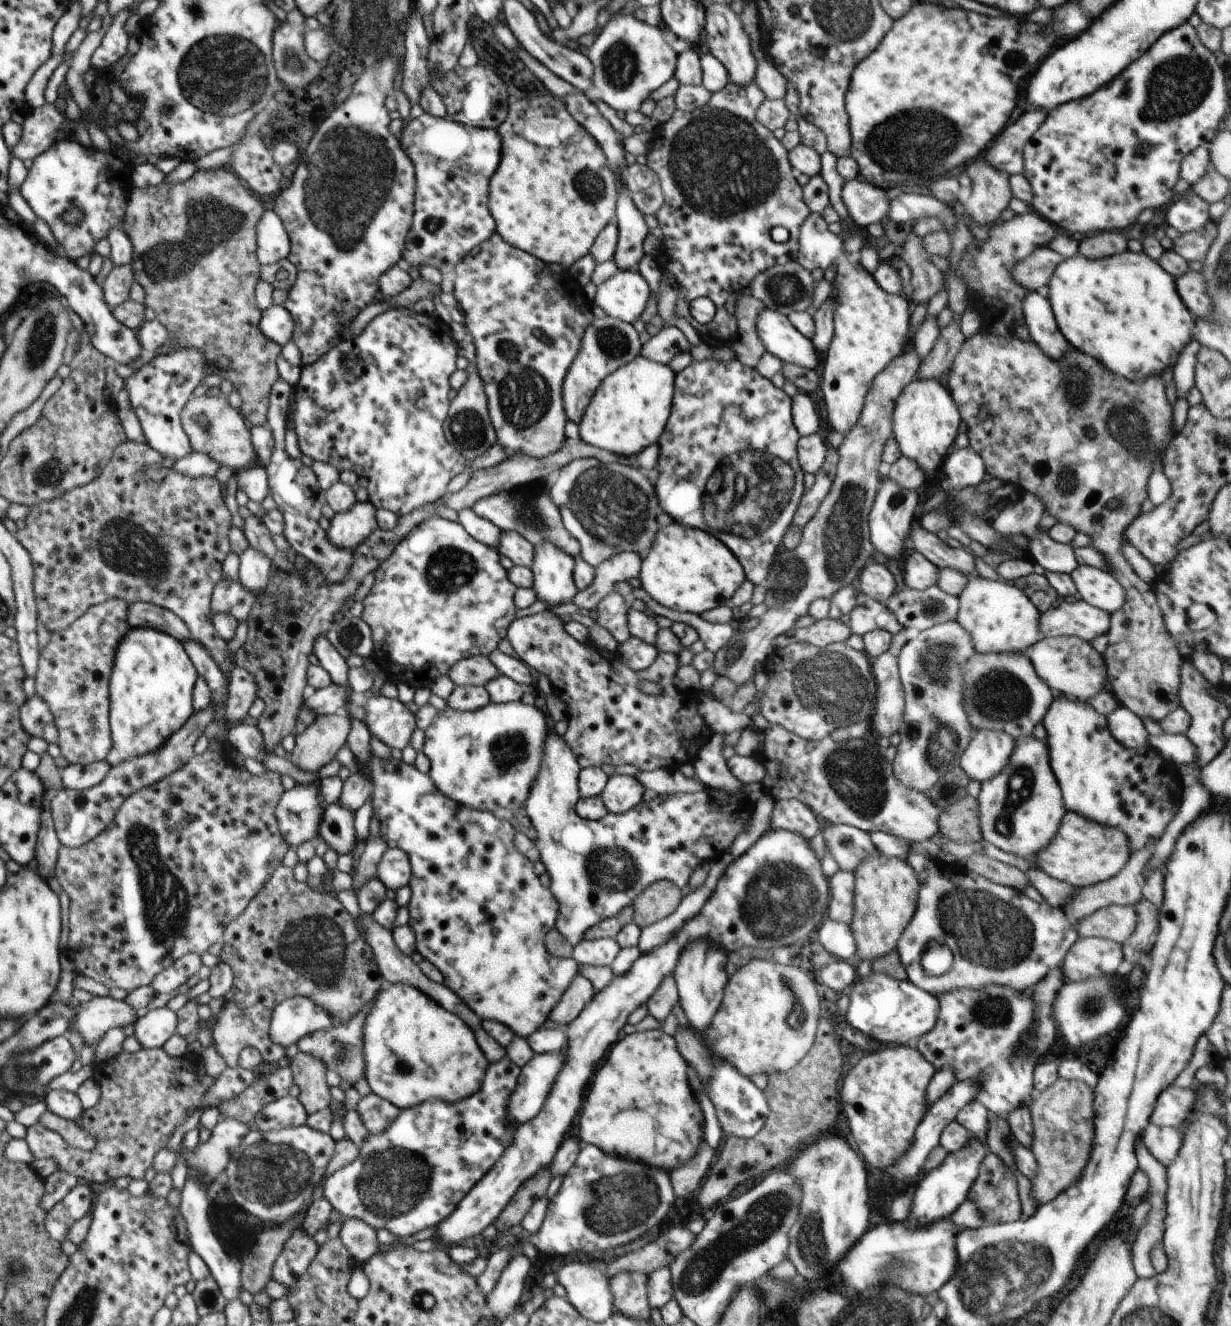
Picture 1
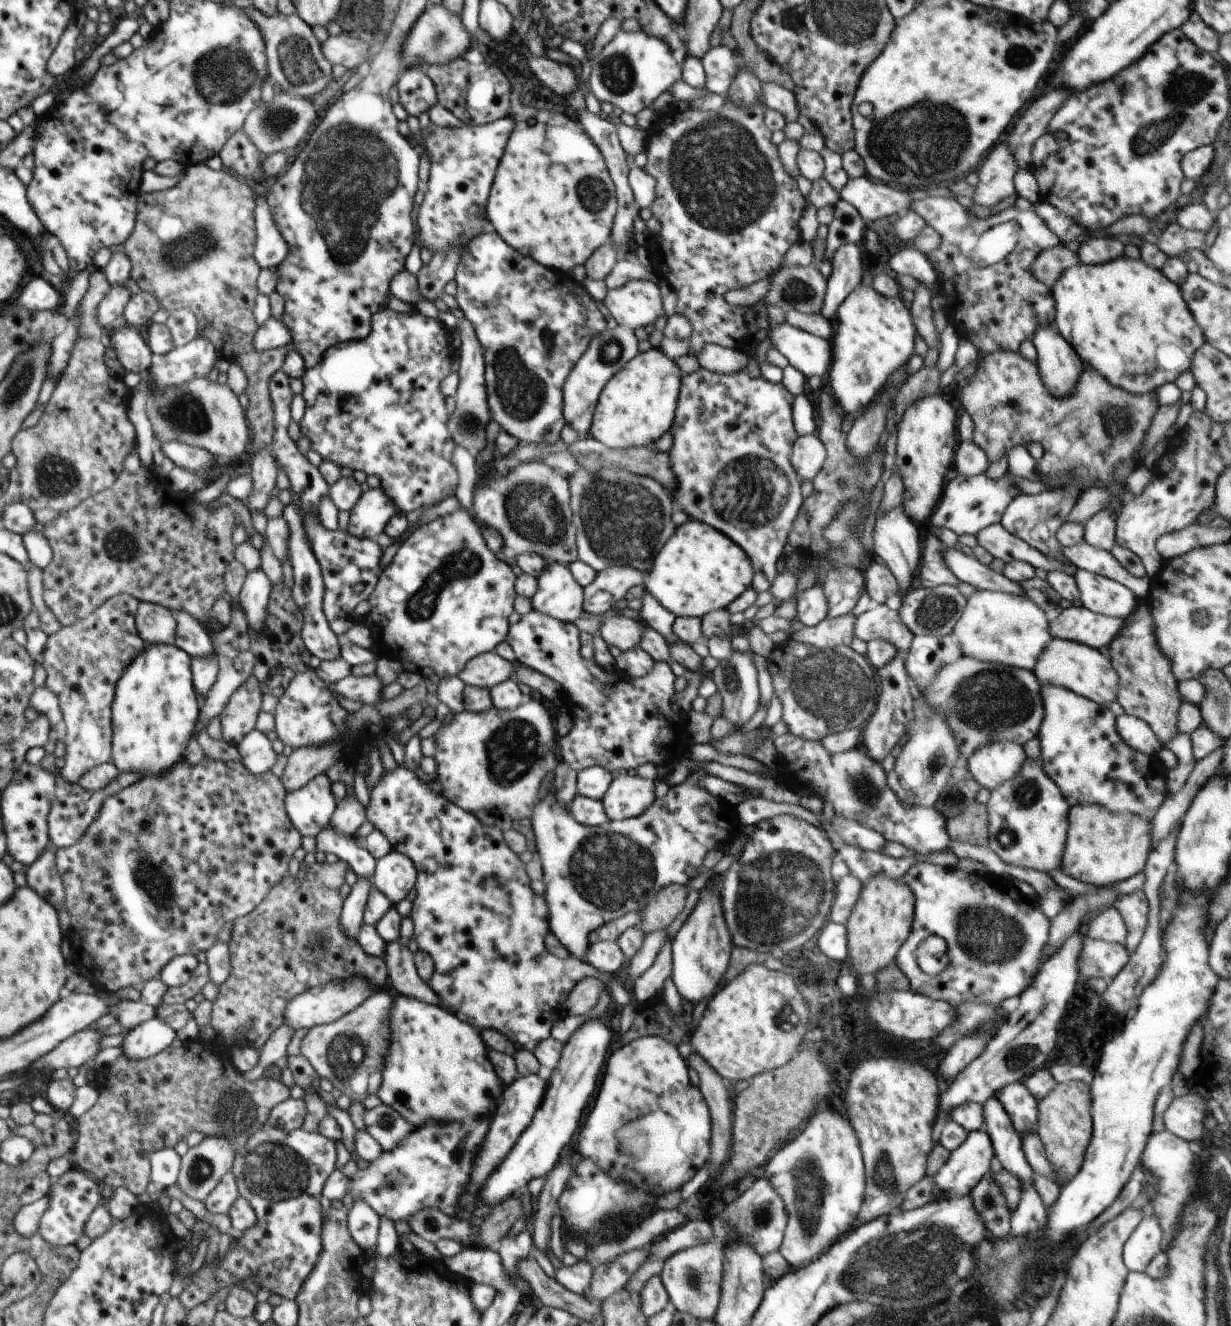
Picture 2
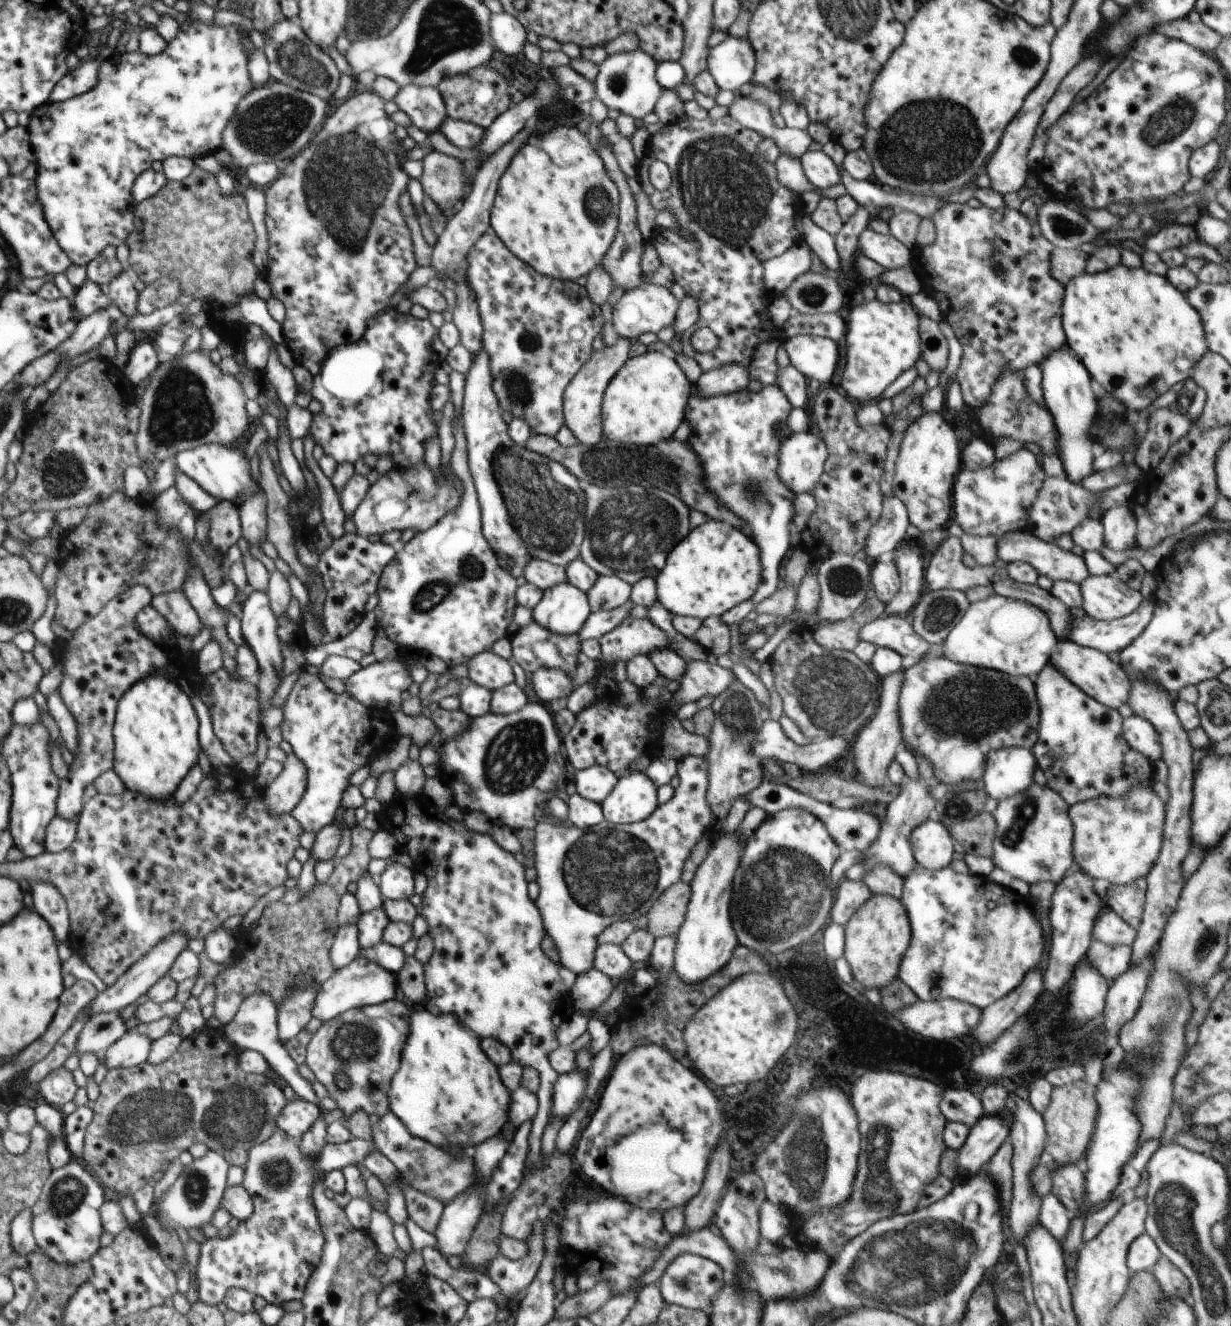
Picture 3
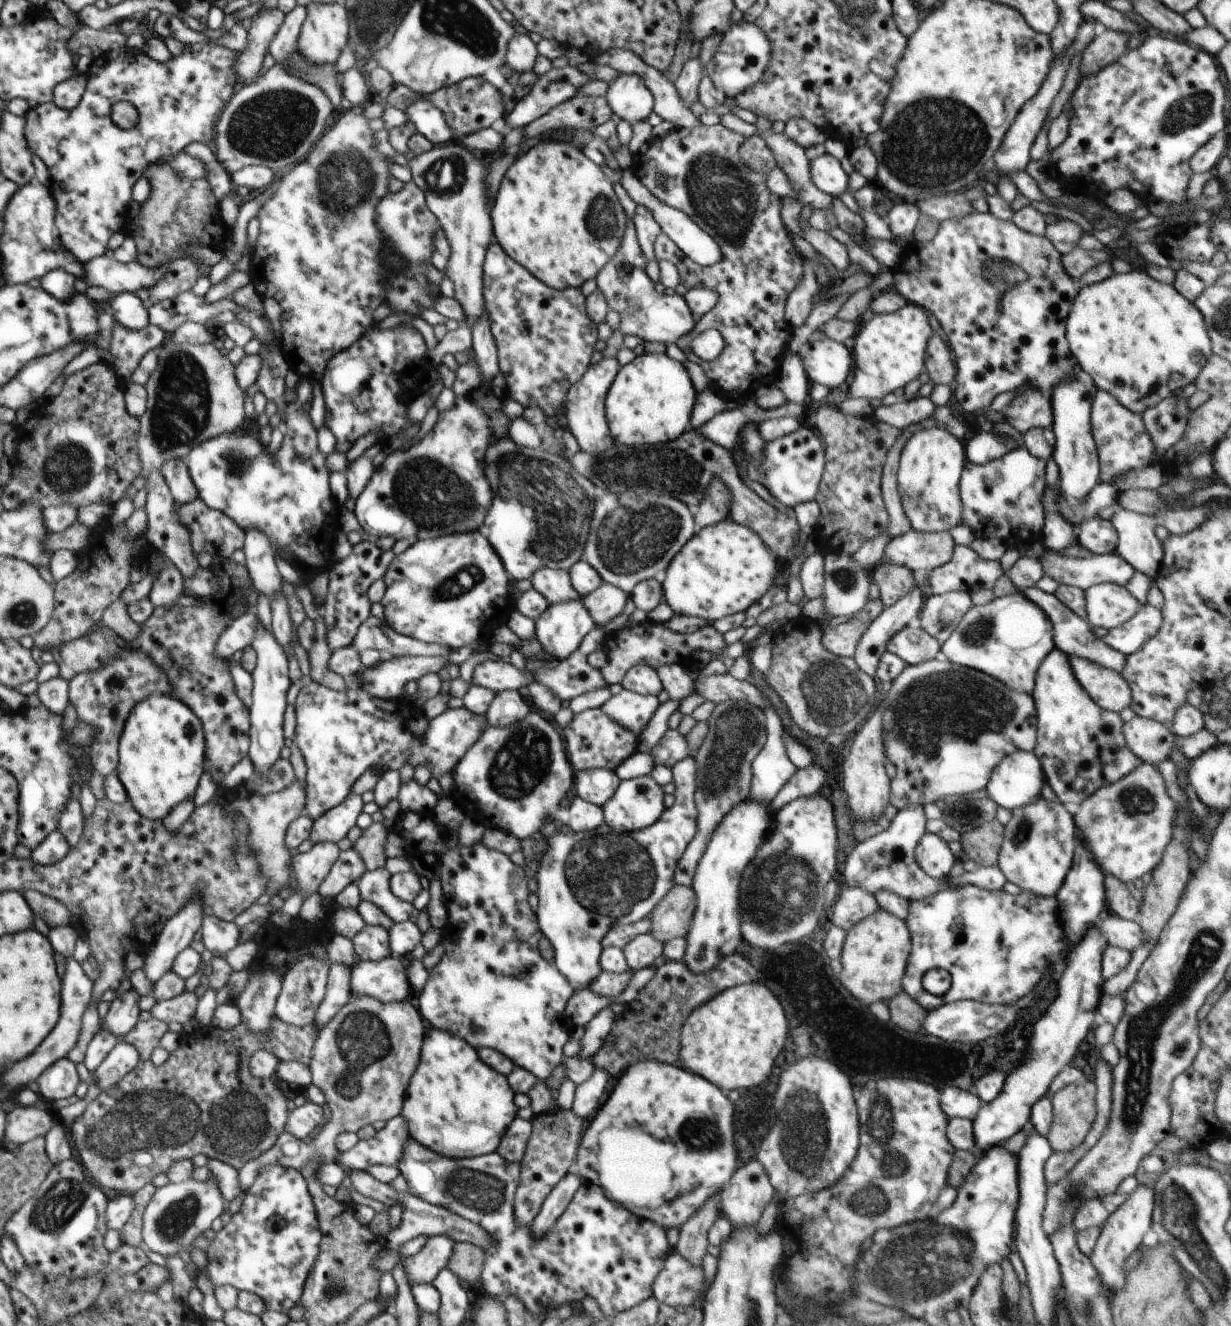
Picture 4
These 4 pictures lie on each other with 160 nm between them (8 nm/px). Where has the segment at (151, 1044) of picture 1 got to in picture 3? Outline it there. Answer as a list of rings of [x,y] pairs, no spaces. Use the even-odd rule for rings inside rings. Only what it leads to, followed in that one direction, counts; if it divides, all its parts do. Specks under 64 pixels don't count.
[[[128,1030],[119,1041],[116,1041],[102,1055],[108,1070],[129,1069],[146,1062],[150,1049],[151,1038],[142,1032]]]

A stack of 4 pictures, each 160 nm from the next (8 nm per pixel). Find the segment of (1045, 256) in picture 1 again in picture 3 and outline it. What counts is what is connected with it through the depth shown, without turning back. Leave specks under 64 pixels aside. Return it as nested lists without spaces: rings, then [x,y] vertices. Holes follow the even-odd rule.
[[[1053,248],[1051,254],[1051,275],[1061,282],[1068,284],[1073,278],[1085,272],[1089,254],[1078,249]]]

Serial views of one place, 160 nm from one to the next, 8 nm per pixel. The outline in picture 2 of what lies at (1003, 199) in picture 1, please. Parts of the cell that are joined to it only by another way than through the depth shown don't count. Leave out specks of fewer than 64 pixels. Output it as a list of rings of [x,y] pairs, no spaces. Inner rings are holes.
[[[1000,140],[980,166],[979,183],[972,197],[978,206],[988,208],[1015,194],[1014,177],[1019,166],[1006,140]]]

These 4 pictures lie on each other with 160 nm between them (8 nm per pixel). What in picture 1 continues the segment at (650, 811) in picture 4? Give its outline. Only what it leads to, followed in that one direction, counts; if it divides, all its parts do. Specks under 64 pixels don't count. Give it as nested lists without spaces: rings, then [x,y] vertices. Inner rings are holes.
[[[621,773],[609,777],[600,795],[608,813],[622,814],[642,802],[645,789],[636,777]]]

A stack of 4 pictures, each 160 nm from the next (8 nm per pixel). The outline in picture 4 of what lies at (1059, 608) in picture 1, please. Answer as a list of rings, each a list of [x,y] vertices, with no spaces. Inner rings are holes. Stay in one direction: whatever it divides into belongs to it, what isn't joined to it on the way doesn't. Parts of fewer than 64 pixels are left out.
[[[1149,603],[1141,605],[1138,612],[1115,629],[1100,632],[1101,639],[1126,656],[1137,653],[1156,633],[1163,623],[1160,609]]]

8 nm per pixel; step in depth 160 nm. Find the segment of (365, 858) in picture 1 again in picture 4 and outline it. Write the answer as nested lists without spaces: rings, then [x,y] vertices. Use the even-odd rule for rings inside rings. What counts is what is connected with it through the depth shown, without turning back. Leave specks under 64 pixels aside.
[[[334,963],[329,970],[327,991],[317,1008],[313,1024],[319,1032],[331,1022],[351,997],[351,970],[346,965]]]

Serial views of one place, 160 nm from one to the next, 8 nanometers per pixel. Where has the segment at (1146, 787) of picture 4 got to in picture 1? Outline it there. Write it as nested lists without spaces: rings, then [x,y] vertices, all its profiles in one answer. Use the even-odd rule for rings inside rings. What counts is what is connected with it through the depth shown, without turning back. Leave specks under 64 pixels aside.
[[[1067,811],[1051,843],[1031,859],[1052,878],[1079,890],[1115,877],[1126,866],[1130,855],[1129,838],[1120,827],[1100,825],[1095,820]]]

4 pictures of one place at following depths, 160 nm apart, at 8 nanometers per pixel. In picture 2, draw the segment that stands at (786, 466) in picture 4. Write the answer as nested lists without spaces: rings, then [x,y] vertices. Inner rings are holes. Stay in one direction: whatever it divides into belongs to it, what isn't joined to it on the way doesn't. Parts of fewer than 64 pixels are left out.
[[[806,435],[799,436],[794,441],[790,462],[801,482],[813,481],[823,467],[826,457],[824,443],[814,435]]]

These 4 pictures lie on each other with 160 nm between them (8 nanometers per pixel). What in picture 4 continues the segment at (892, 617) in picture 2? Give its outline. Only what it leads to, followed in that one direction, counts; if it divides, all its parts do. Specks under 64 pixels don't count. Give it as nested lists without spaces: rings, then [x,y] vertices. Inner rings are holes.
[[[906,625],[888,641],[887,650],[899,656],[907,665],[923,663],[935,658],[941,643],[922,628]]]

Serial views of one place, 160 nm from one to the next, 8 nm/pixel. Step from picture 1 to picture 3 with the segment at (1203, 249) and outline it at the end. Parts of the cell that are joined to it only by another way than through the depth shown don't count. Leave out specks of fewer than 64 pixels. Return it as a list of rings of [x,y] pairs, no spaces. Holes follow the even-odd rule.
[[[1170,222],[1167,228],[1148,237],[1144,245],[1147,248],[1146,250],[1160,254],[1168,248],[1180,248],[1196,238],[1198,238],[1198,236],[1194,226]]]

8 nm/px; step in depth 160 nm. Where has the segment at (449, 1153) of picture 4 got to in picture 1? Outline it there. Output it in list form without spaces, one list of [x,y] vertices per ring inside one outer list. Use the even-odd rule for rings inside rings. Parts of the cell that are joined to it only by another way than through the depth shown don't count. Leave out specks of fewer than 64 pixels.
[[[404,983],[387,984],[370,1005],[363,1028],[363,1053],[367,1066],[365,1078],[372,1093],[402,1110],[436,1099],[455,1103],[471,1097],[481,1089],[489,1065],[474,1031],[461,1018]]]

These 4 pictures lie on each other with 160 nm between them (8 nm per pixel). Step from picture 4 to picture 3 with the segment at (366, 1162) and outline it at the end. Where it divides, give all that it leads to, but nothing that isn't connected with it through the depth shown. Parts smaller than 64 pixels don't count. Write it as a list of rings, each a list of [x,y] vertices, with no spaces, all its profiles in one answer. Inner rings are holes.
[[[276,1130],[272,1133],[272,1136],[266,1140],[266,1142],[260,1143],[258,1146],[253,1146],[248,1151],[248,1162],[244,1166],[243,1181],[242,1186],[248,1191],[248,1194],[252,1197],[253,1202],[253,1211],[250,1217],[246,1220],[240,1221],[238,1228],[233,1230],[233,1233],[230,1237],[220,1238],[213,1237],[201,1244],[201,1251],[199,1254],[199,1261],[197,1266],[197,1291],[199,1292],[199,1300],[205,1302],[209,1305],[217,1305],[219,1302],[223,1302],[225,1297],[225,1292],[229,1288],[243,1288],[249,1293],[252,1293],[255,1296],[262,1296],[267,1303],[282,1306],[283,1302],[288,1302],[288,1300],[301,1300],[304,1296],[304,1289],[308,1279],[316,1266],[321,1259],[321,1254],[323,1251],[323,1246],[325,1243],[325,1236],[322,1232],[317,1212],[315,1206],[312,1202],[312,1193],[313,1193],[313,1184],[318,1180],[322,1179],[331,1171],[336,1169],[342,1169],[348,1164],[360,1165],[363,1160],[369,1155],[369,1153],[377,1150],[375,1142],[369,1141],[368,1139],[363,1138],[352,1138],[348,1142],[340,1143],[337,1145],[327,1144],[322,1150],[319,1156],[316,1159],[309,1159],[304,1153],[301,1152],[298,1142],[290,1138],[284,1131]]]

